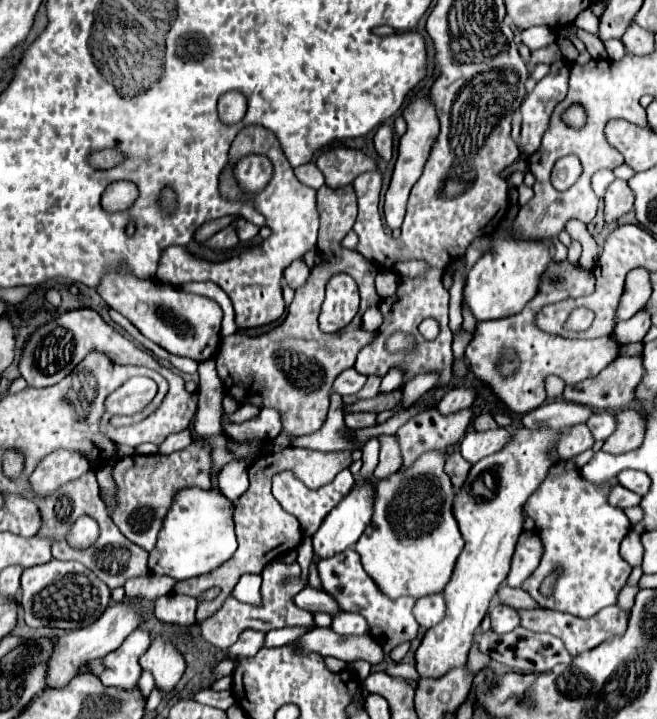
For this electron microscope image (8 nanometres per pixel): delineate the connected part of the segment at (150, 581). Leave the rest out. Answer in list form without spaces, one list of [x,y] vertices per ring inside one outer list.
[[[146,574],[138,578],[130,578],[124,584],[126,596],[128,598],[146,598],[146,600],[158,600],[162,594],[174,592],[174,586],[178,580],[170,576],[156,576],[156,574]]]

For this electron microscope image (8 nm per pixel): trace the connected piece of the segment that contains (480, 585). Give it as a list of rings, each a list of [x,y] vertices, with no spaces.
[[[520,426],[502,450],[472,466],[466,484],[456,494],[454,516],[466,544],[458,556],[454,574],[450,578],[452,582],[444,588],[446,616],[438,626],[426,632],[416,650],[416,670],[422,678],[438,678],[446,674],[446,670],[466,662],[474,630],[480,626],[484,614],[488,612],[490,600],[510,570],[518,536],[524,530],[524,504],[528,496],[534,494],[546,480],[554,464],[552,450],[556,448],[560,434],[562,430],[548,426]]]

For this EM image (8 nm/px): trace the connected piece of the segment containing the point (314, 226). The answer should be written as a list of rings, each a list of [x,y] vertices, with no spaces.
[[[264,126],[242,128],[232,142],[230,160],[236,162],[246,154],[264,154],[274,164],[274,176],[270,184],[266,186],[264,192],[256,196],[256,208],[258,212],[264,214],[266,226],[272,230],[272,236],[264,240],[258,248],[242,252],[242,258],[234,256],[224,262],[208,262],[194,256],[186,246],[170,246],[162,252],[156,274],[158,280],[166,280],[172,286],[182,286],[200,280],[216,282],[230,296],[234,304],[238,328],[264,326],[268,322],[278,320],[284,314],[286,304],[282,298],[282,284],[280,284],[282,272],[292,260],[302,258],[308,251],[317,248],[320,227],[319,213],[316,210],[316,190],[298,182],[288,158],[282,154],[282,148],[274,132],[266,130]]]

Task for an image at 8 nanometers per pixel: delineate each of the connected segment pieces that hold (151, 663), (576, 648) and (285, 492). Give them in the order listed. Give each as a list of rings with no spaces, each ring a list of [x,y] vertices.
[[[164,636],[152,640],[146,654],[140,658],[140,666],[154,674],[156,686],[162,686],[164,692],[172,690],[178,684],[186,668],[176,644],[172,640],[166,640]]]
[[[618,606],[602,608],[592,618],[578,618],[578,616],[570,616],[570,614],[564,614],[558,610],[550,610],[550,608],[518,610],[518,612],[522,614],[522,626],[524,628],[528,628],[532,632],[548,632],[548,634],[560,638],[572,656],[588,652],[588,650],[600,646],[602,642],[606,642],[614,636],[622,636],[626,632],[626,626],[628,626],[628,618],[626,618],[626,614],[622,614],[622,610],[618,610]]]
[[[346,468],[346,470],[342,470],[330,484],[326,484],[326,486],[322,486],[322,488],[318,488],[318,490],[308,490],[308,488],[306,488],[302,482],[298,482],[290,472],[282,472],[282,474],[276,474],[276,476],[274,476],[272,494],[274,494],[274,498],[280,502],[280,506],[282,506],[286,512],[290,512],[290,514],[294,514],[294,516],[298,518],[298,522],[300,522],[304,534],[306,534],[306,536],[312,536],[312,534],[320,528],[320,524],[322,524],[322,520],[328,516],[328,512],[330,512],[332,508],[336,508],[338,502],[342,502],[342,498],[352,490],[354,482],[356,482],[356,480],[354,480],[352,472]]]

